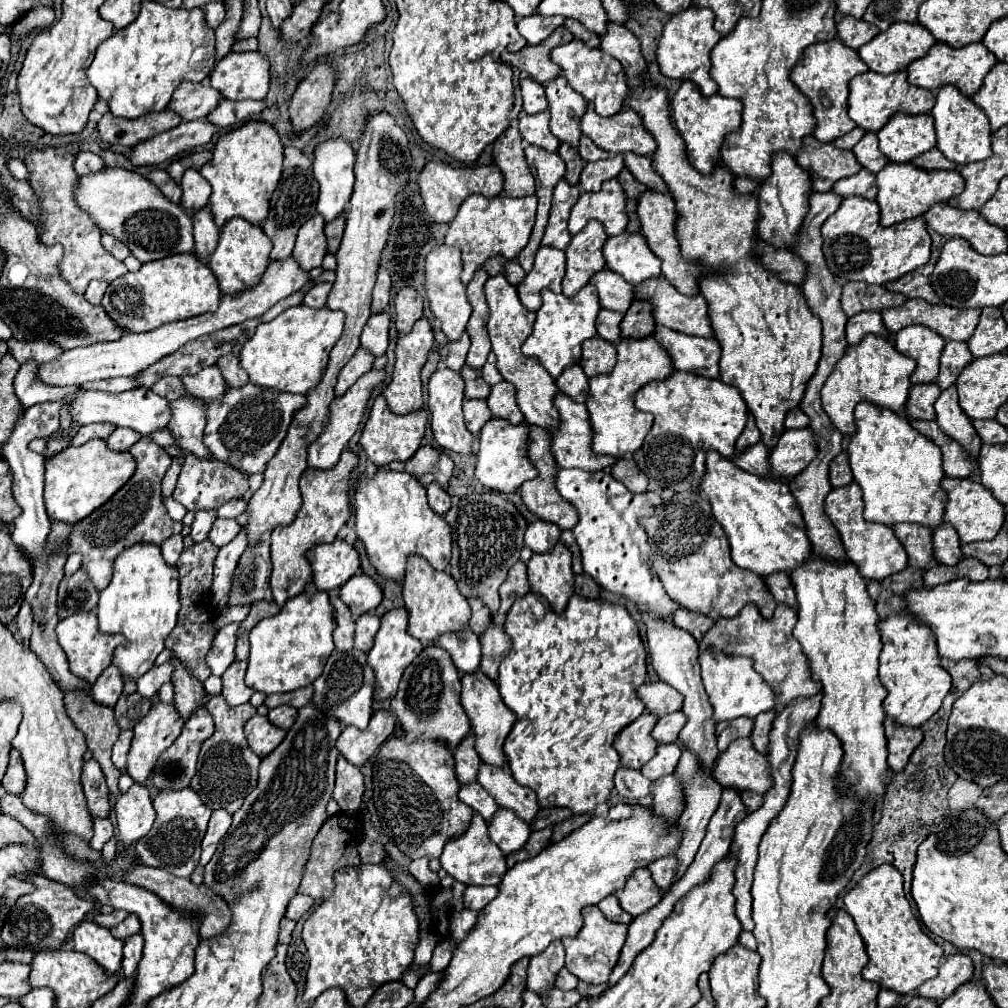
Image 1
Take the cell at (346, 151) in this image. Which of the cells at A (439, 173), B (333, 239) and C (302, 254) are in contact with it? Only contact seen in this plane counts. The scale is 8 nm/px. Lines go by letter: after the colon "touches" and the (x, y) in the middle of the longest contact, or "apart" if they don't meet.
A: apart
B: touches (335, 218)
C: touches (322, 217)

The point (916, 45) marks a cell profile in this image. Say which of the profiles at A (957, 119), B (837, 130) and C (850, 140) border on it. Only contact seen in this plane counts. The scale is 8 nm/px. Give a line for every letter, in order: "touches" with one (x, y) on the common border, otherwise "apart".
A: apart
B: touches (862, 59)
C: apart

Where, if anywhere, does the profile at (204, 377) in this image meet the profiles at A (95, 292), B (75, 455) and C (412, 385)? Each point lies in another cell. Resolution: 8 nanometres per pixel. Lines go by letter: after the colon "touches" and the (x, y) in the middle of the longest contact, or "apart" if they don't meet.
A: apart
B: apart
C: apart

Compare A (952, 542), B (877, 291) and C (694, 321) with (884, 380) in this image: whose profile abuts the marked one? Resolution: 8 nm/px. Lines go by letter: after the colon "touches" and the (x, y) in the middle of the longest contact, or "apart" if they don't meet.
A: touches (874, 404)
B: touches (864, 311)
C: apart

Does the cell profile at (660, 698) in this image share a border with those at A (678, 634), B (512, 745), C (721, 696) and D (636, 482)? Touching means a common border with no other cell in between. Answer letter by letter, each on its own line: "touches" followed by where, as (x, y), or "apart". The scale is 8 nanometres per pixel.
A: touches (675, 688)
B: touches (639, 696)
C: apart
D: apart

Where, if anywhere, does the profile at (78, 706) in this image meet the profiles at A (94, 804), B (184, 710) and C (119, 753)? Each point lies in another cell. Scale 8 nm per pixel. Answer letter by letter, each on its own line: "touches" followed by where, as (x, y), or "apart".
A: touches (103, 775)
B: apart
C: touches (111, 753)

